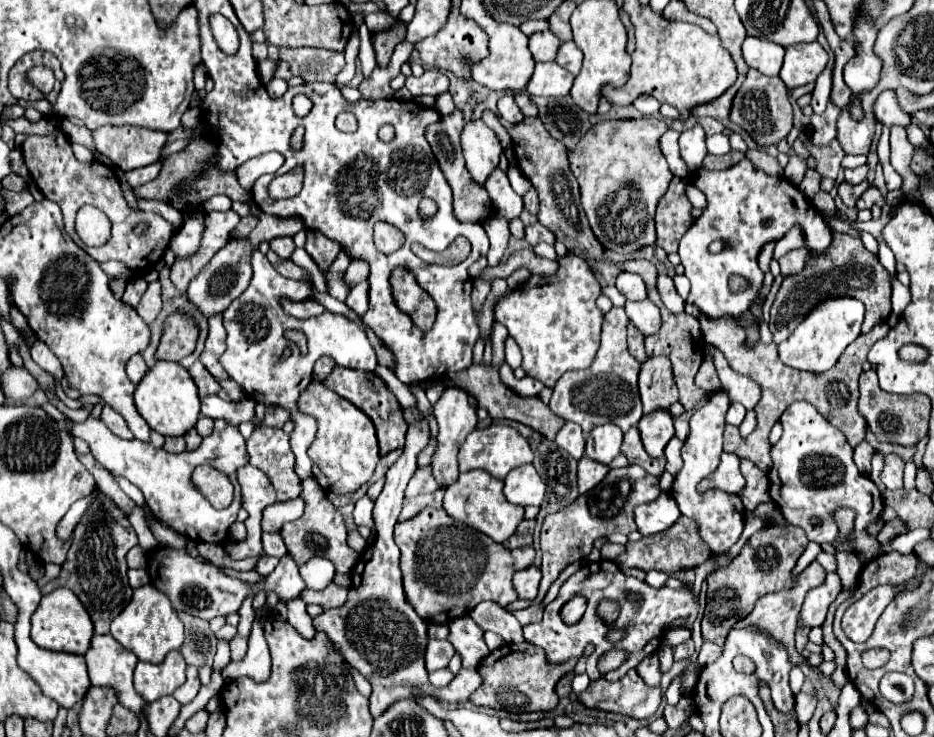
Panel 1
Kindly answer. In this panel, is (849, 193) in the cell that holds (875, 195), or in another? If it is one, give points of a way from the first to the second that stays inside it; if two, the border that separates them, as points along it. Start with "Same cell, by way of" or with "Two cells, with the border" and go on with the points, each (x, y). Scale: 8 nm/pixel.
Two cells, with the border (856, 207), (857, 200), (859, 200), (860, 196), (871, 186)

